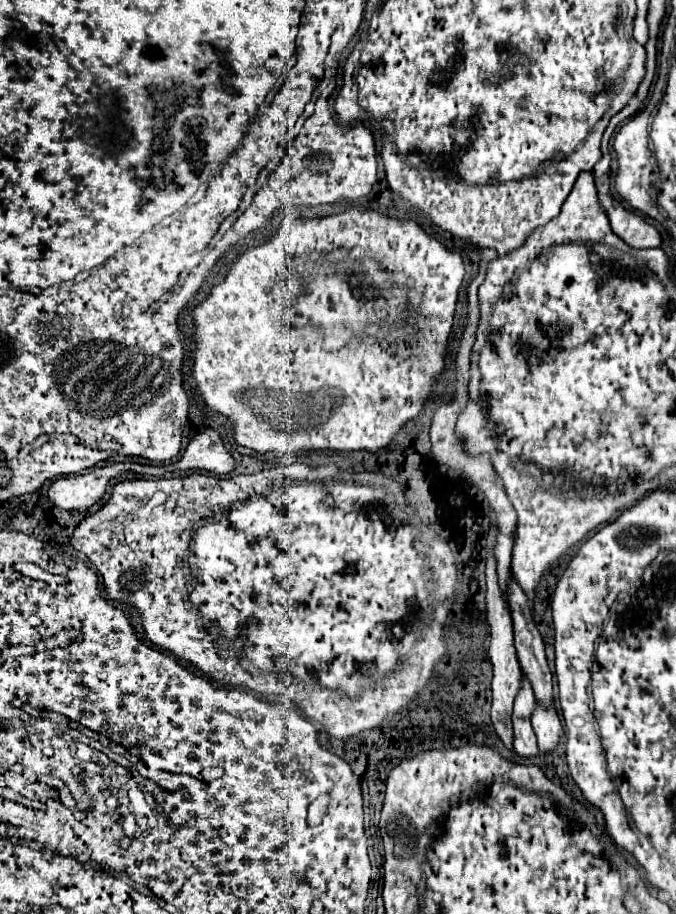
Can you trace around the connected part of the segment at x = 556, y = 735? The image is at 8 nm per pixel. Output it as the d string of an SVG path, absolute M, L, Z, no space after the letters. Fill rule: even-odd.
M537 705L531 723L533 723L535 735L539 741L539 749L543 753L553 753L563 737L563 727L561 727L561 721L557 717L557 711L553 707L543 709L541 705Z

